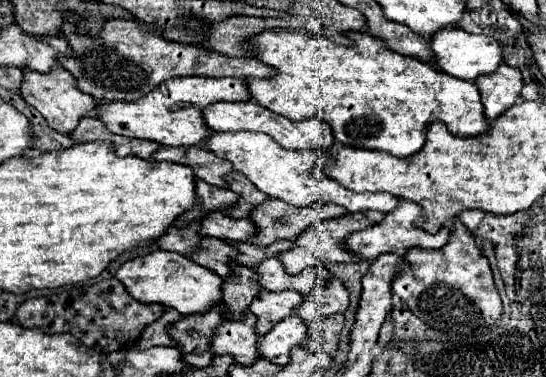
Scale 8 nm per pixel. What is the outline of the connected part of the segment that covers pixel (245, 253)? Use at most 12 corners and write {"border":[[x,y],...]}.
{"border":[[236,242],[236,262],[256,266],[270,256],[268,248]]}

